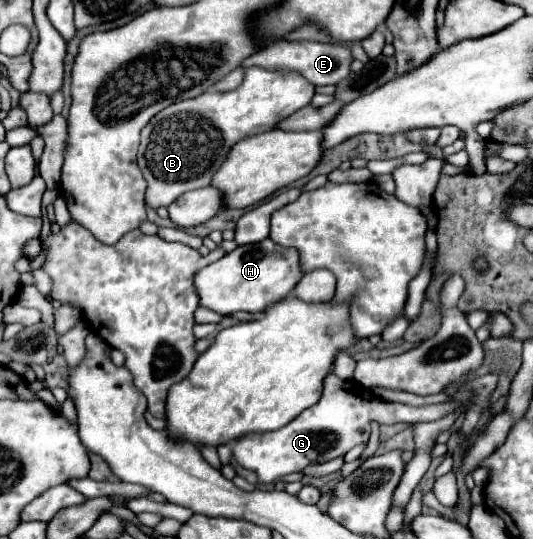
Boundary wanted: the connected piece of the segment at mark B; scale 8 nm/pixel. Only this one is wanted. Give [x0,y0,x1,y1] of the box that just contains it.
[138,67,316,209]

